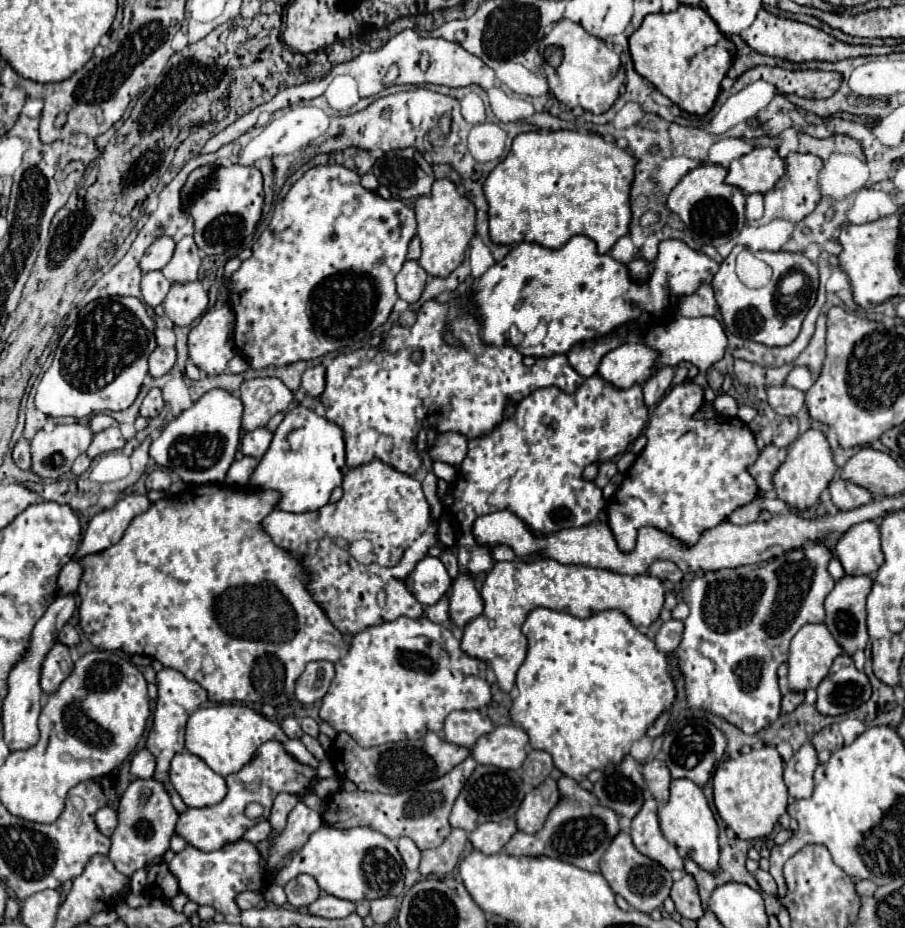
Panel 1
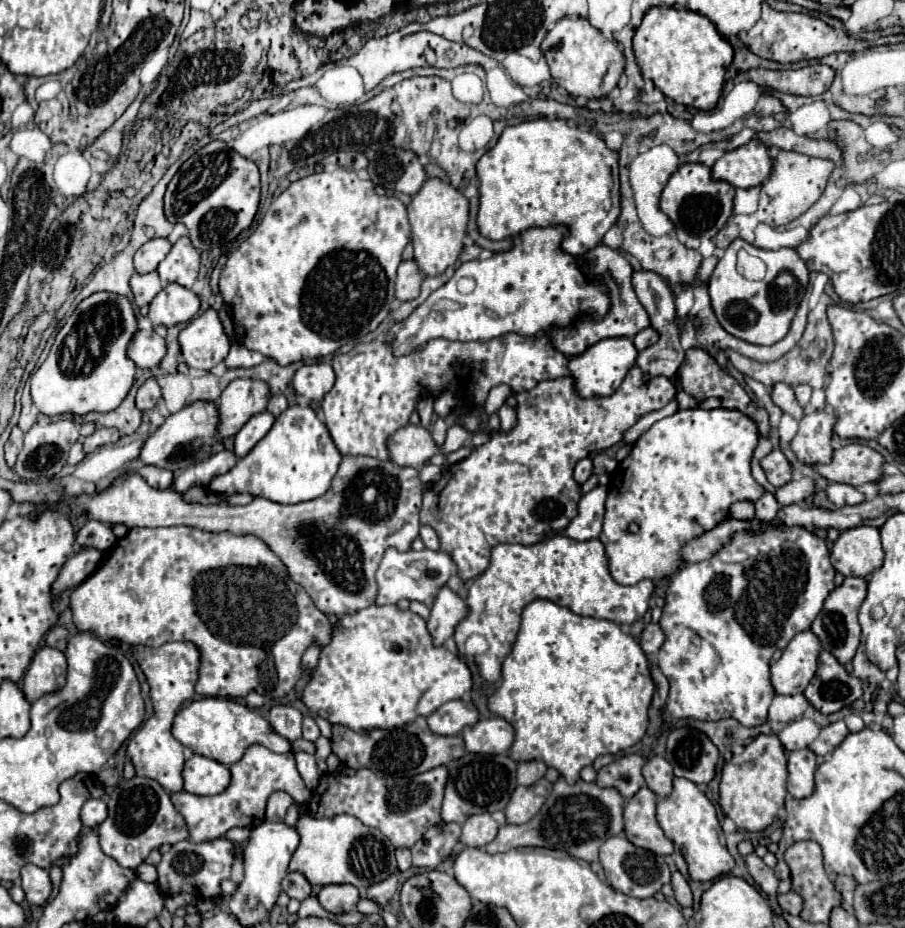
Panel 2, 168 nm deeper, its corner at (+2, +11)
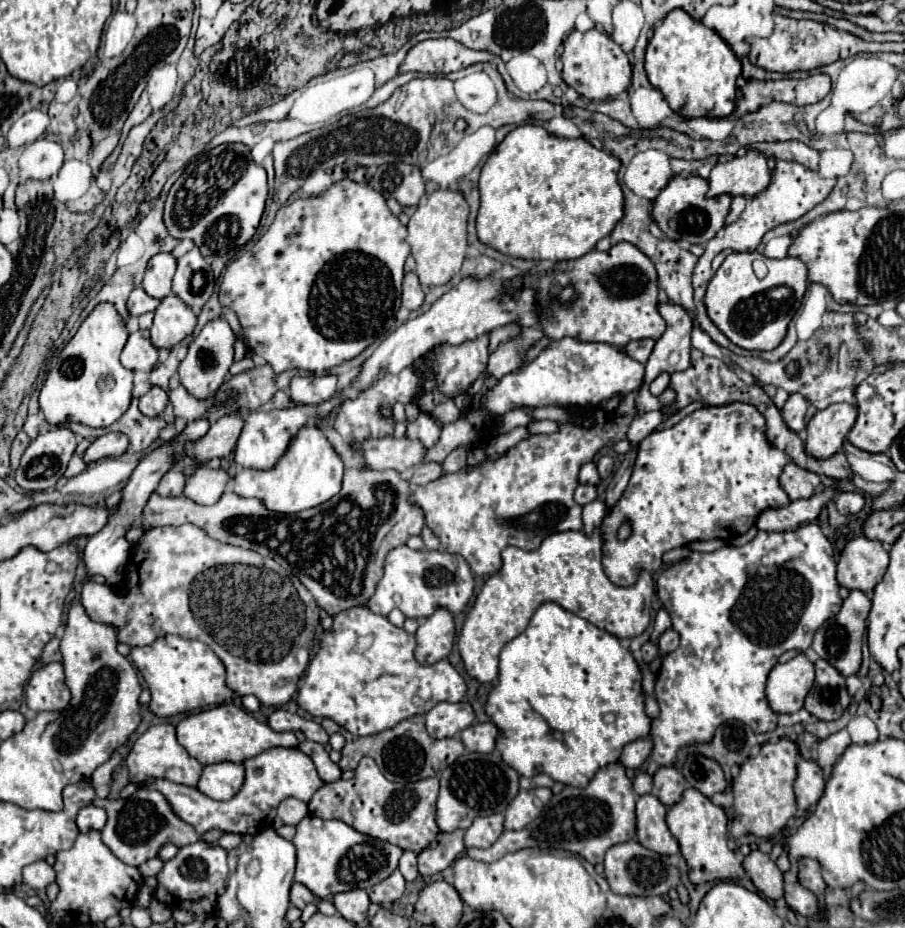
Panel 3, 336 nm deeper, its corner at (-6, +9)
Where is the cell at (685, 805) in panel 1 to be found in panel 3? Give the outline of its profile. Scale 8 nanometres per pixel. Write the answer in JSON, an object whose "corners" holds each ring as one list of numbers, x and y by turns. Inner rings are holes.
{"corners":[[686,789,680,803,676,803,668,815,666,823,670,833,676,837,680,851,688,865,688,875,692,883,708,883,708,881,740,881,744,879,744,869,734,855,734,851,728,849,728,829,726,829,726,813,722,807,714,805,708,797,704,797,696,789]]}

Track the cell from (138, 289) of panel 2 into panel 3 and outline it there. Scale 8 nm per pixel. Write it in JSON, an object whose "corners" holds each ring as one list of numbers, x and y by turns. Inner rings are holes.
{"corners":[[136,287,128,299,128,313,130,313,130,317,140,317,146,311,154,311,158,305,160,305,158,299,146,295,146,291,142,287]]}

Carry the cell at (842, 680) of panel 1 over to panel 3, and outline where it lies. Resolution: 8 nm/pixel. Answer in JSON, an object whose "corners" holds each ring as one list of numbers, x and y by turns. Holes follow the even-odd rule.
{"corners":[[824,659,814,663,816,681,810,689,804,709,820,721,838,719,850,705,850,695,844,685,844,677]]}

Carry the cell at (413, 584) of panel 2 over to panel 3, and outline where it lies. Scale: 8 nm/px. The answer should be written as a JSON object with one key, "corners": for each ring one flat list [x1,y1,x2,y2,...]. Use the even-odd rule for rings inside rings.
{"corners":[[400,545,386,555,384,575,366,607,378,615,400,609,406,619,420,619,430,617,440,607,446,607,450,613,460,613,466,609,472,595,474,575,464,557,446,551,414,551]]}

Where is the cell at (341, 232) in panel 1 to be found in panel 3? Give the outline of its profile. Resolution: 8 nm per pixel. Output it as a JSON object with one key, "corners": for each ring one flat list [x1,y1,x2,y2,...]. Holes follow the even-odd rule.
{"corners":[[344,179,322,197,296,199,280,207,274,223,252,251,226,267,220,285,220,305,230,307,238,315,246,343,274,373,288,369,330,371,358,357,394,327,394,313,400,309,404,261,410,255,406,235,406,227,390,213,386,199,378,191]]}

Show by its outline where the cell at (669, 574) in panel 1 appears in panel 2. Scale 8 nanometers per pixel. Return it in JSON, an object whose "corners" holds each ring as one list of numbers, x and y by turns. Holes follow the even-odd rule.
{"corners":[[686,409,656,421,634,443,630,455,618,465,610,479,600,541,608,553,612,577,622,585,636,585,640,579,664,579,674,575,682,565,682,547,688,541,710,531,714,525,726,519,728,507,734,501,756,501,764,493,750,473,756,443,756,423,742,411,734,409],[632,523,640,527,638,533,630,533,628,527]]}

